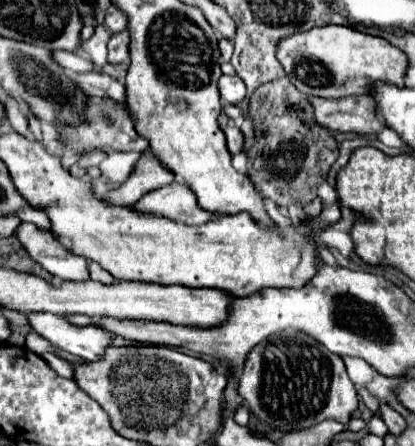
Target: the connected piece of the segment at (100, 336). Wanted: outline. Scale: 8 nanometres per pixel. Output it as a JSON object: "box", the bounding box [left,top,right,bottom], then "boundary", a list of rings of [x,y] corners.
{"box":[29,314,113,362],"boundary":[[[29,314],[31,328],[47,338],[53,346],[77,354],[89,362],[103,360],[105,350],[111,346],[113,334],[101,326],[73,326],[67,318],[55,318],[53,314]]]}

